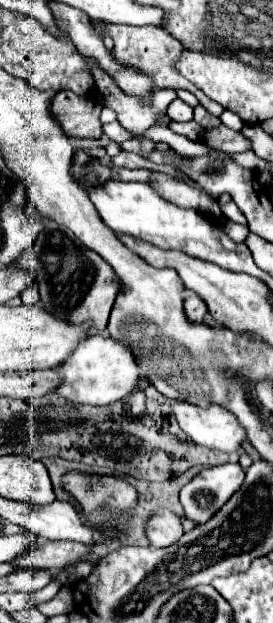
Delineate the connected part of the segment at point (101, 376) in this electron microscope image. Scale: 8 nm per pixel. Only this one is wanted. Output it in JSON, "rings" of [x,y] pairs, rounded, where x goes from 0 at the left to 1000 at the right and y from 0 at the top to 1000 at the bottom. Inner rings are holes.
{"rings":[[[399,536],[326,539],[319,546],[304,546],[304,552],[289,552],[260,578],[245,578],[245,584],[223,584],[201,594],[231,604],[231,616],[201,626],[201,632],[282,648],[341,652],[392,652],[465,639],[516,610],[495,568],[451,549],[407,543]]]}

